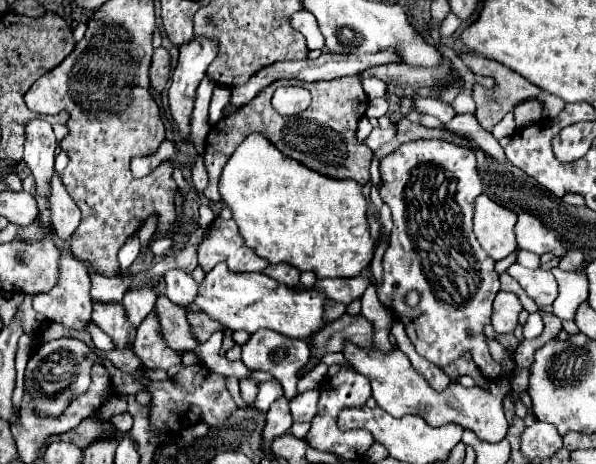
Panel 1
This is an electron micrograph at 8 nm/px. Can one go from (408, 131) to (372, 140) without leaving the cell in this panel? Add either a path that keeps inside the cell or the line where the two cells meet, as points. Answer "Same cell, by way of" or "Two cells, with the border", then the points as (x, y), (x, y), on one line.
Two cells, with the border (374, 152), (381, 150), (383, 148), (383, 145), (388, 144), (392, 139), (395, 139), (395, 137), (397, 137), (398, 123)

